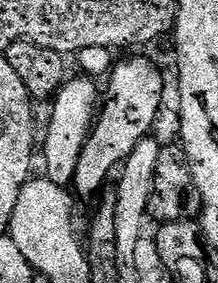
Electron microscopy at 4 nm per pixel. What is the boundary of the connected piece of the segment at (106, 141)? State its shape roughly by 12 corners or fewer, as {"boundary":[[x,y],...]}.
{"boundary":[[124,58],[78,156],[71,185],[99,195],[153,133],[164,74]]}

